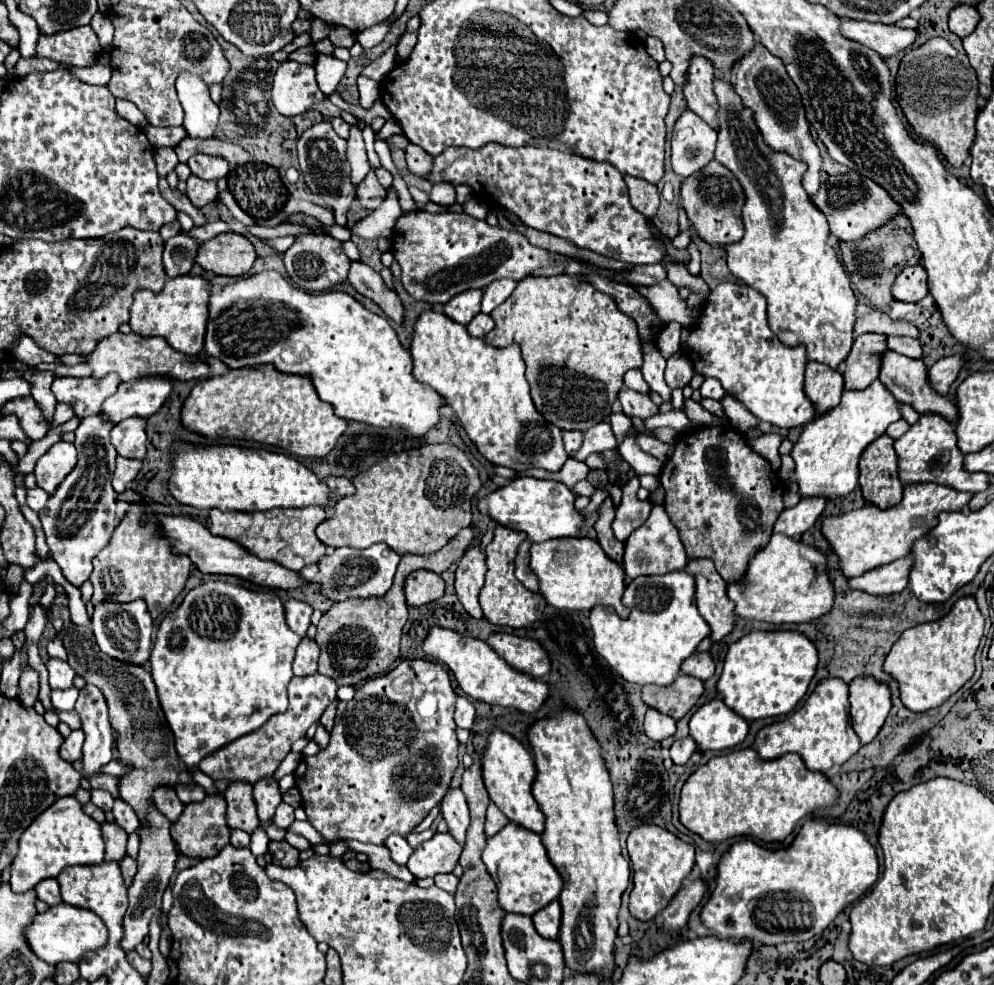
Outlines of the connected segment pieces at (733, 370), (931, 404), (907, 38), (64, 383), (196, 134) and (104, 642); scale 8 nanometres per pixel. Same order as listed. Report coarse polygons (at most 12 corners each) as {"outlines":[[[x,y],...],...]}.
{"outlines":[[[724,282],[684,354],[758,420],[816,418],[806,348],[766,322],[766,298]],[[884,352],[880,382],[916,412],[956,418],[922,360]],[[840,20],[842,36],[882,58],[906,50],[916,30]],[[118,376],[52,382],[52,394],[78,418],[96,416]],[[194,74],[176,80],[190,138],[212,138],[220,110]],[[144,600],[96,604],[92,632],[116,660],[146,664],[152,618]]]}

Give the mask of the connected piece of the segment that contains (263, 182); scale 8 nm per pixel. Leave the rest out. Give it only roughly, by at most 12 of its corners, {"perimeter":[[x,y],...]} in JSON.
{"perimeter":[[268,164],[232,170],[228,190],[246,214],[278,214],[288,190]]}

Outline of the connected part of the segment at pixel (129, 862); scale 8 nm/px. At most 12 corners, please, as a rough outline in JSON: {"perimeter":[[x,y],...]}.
{"perimeter":[[124,856],[120,870],[126,886],[136,874],[136,860]]}

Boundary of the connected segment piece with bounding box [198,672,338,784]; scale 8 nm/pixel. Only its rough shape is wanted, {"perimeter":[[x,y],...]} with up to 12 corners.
{"perimeter":[[320,672],[294,676],[288,712],[198,768],[212,780],[272,776],[336,700]]}

